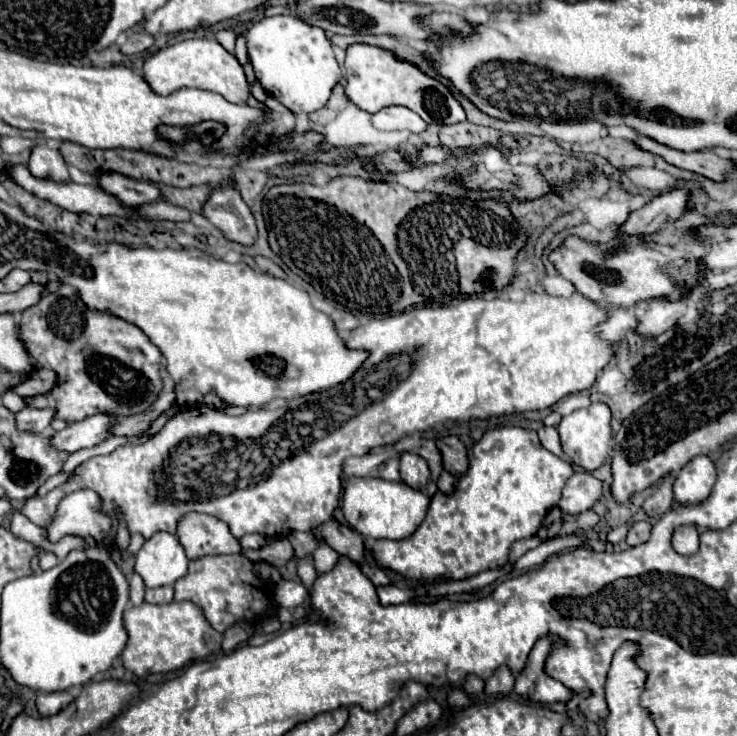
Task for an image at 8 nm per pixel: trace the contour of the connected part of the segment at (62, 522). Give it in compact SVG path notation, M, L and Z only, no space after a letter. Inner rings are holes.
M77 490L61 500L57 516L47 532L51 542L63 538L65 534L77 534L83 536L89 546L101 546L109 526L111 520L99 512L99 496L91 490Z

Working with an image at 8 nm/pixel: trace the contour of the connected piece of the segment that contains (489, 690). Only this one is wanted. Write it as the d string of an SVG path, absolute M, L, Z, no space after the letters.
M499 668L499 672L495 672L495 676L491 676L491 680L485 682L485 694L487 696L509 696L513 692L513 684L515 678L507 668Z

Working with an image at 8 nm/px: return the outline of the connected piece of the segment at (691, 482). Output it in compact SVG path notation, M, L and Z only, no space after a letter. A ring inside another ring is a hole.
M709 456L689 460L673 482L673 494L679 504L701 504L709 498L717 472Z

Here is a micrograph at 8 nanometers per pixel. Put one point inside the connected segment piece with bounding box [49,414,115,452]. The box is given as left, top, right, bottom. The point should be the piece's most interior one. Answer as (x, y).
(90, 432)

